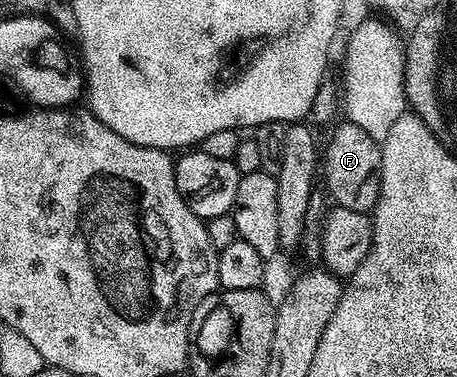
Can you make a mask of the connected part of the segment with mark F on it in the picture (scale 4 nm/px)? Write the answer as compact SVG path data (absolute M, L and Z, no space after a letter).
M341 121L333 129L328 144L322 147L322 179L324 175L324 183L332 194L331 202L337 207L353 207L355 211L367 212L374 199L373 180L379 170L380 143L377 139L370 137L366 129L358 129L358 125Z

